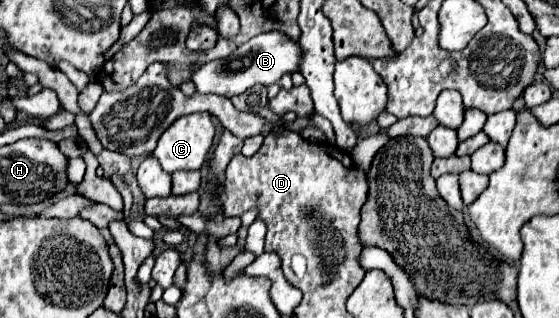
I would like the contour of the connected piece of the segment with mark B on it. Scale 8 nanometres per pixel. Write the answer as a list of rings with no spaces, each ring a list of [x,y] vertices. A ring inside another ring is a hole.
[[[271,30],[271,32],[263,32],[263,34],[247,40],[227,58],[213,60],[213,62],[199,66],[193,72],[193,82],[195,82],[199,94],[221,94],[221,96],[231,98],[231,96],[237,96],[237,94],[249,90],[253,84],[269,86],[269,84],[279,82],[283,74],[297,72],[301,58],[303,58],[303,48],[299,46],[299,42],[293,42],[283,32]]]

